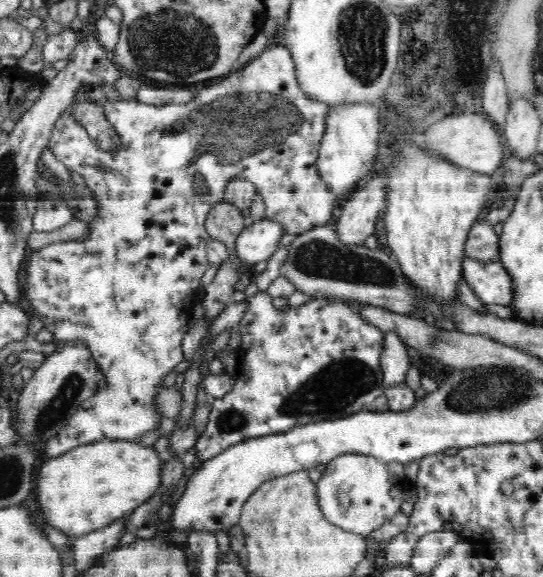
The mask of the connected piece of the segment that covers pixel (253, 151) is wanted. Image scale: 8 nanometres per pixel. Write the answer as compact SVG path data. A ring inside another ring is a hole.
M272 42L269 44L261 55L250 60L245 65L242 65L235 72L225 76L220 81L210 82L199 91L194 92L194 99L188 103L168 103L166 105L152 105L142 103L138 100L117 100L110 102L106 99L82 99L81 103L95 107L104 114L105 121L116 130L121 141L121 147L114 152L106 153L98 150L94 145L92 138L86 133L82 120L76 118L74 107L80 103L80 99L75 97L68 107L64 108L58 117L56 123L52 127L52 135L49 136L49 141L46 147L56 156L57 159L62 161L64 165L76 173L79 173L85 180L88 190L92 192L92 196L98 200L98 215L94 217L94 221L88 222L87 236L81 239L74 239L72 241L62 241L60 243L51 243L34 250L30 256L30 265L28 265L28 285L26 285L26 293L24 299L28 299L28 309L34 311L38 317L44 317L46 327L52 329L54 333L54 343L69 343L69 344L86 344L93 356L94 362L100 374L106 378L106 385L98 389L98 393L92 396L88 401L82 403L80 409L72 415L71 421L66 427L58 431L55 437L52 437L47 443L47 449L44 450L44 455L49 458L66 454L67 451L75 449L78 446L86 446L94 442L102 441L115 441L124 440L128 442L138 441L142 435L148 435L152 431L156 431L160 427L162 420L162 413L157 410L157 404L154 397L162 388L162 379L168 373L174 371L175 367L183 359L183 344L184 335L188 333L189 329L184 329L192 315L194 307L199 302L196 289L200 287L200 279L206 271L210 261L206 256L206 242L210 238L206 228L206 219L210 215L210 211L223 201L226 187L232 181L246 181L252 182L256 187L256 191L262 198L264 198L265 217L276 222L280 226L281 233L308 233L316 226L330 225L330 217L332 217L332 209L334 209L334 201L330 201L329 187L320 178L319 171L316 167L316 162L319 159L319 147L322 145L323 135L326 134L328 123L326 117L329 113L329 107L323 105L318 101L309 101L304 93L301 93L300 86L296 83L296 66L288 49L282 42ZM201 173L204 177L205 185L207 185L207 194L199 197L194 194L194 174Z

